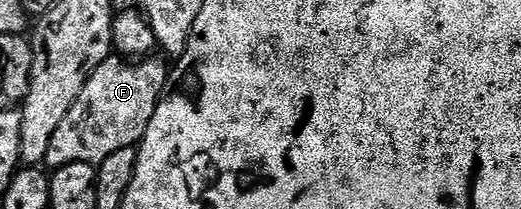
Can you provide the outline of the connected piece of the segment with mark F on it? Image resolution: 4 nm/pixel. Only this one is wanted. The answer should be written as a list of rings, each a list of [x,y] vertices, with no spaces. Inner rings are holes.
[[[109,57],[94,69],[94,73],[86,81],[82,93],[74,101],[70,113],[62,117],[62,125],[54,129],[54,137],[50,137],[50,149],[46,149],[44,163],[49,168],[65,167],[75,163],[98,165],[110,157],[110,153],[118,153],[118,149],[136,147],[143,139],[150,125],[150,117],[154,117],[154,109],[165,94],[170,83],[170,67],[157,57],[145,57],[139,61],[129,61],[124,57]]]

